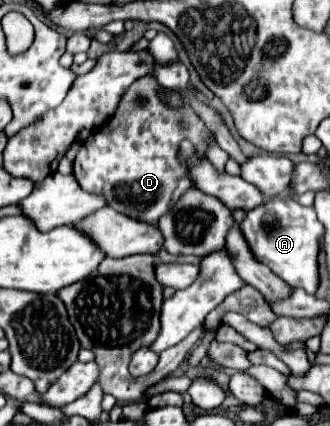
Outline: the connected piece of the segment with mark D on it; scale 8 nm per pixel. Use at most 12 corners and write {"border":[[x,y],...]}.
{"border":[[138,78],[74,160],[74,178],[148,224],[192,186],[180,138],[214,138]]}

